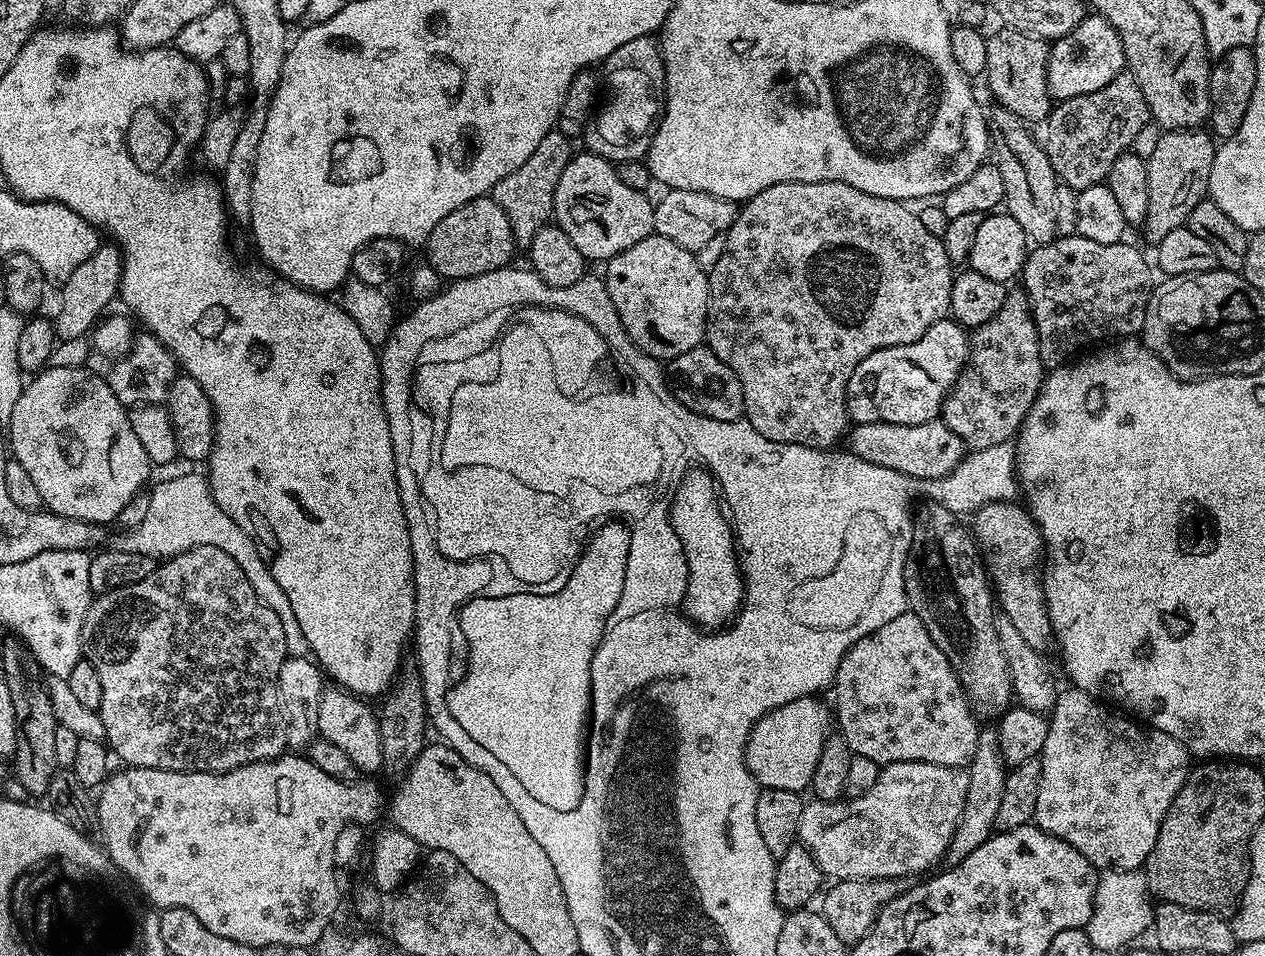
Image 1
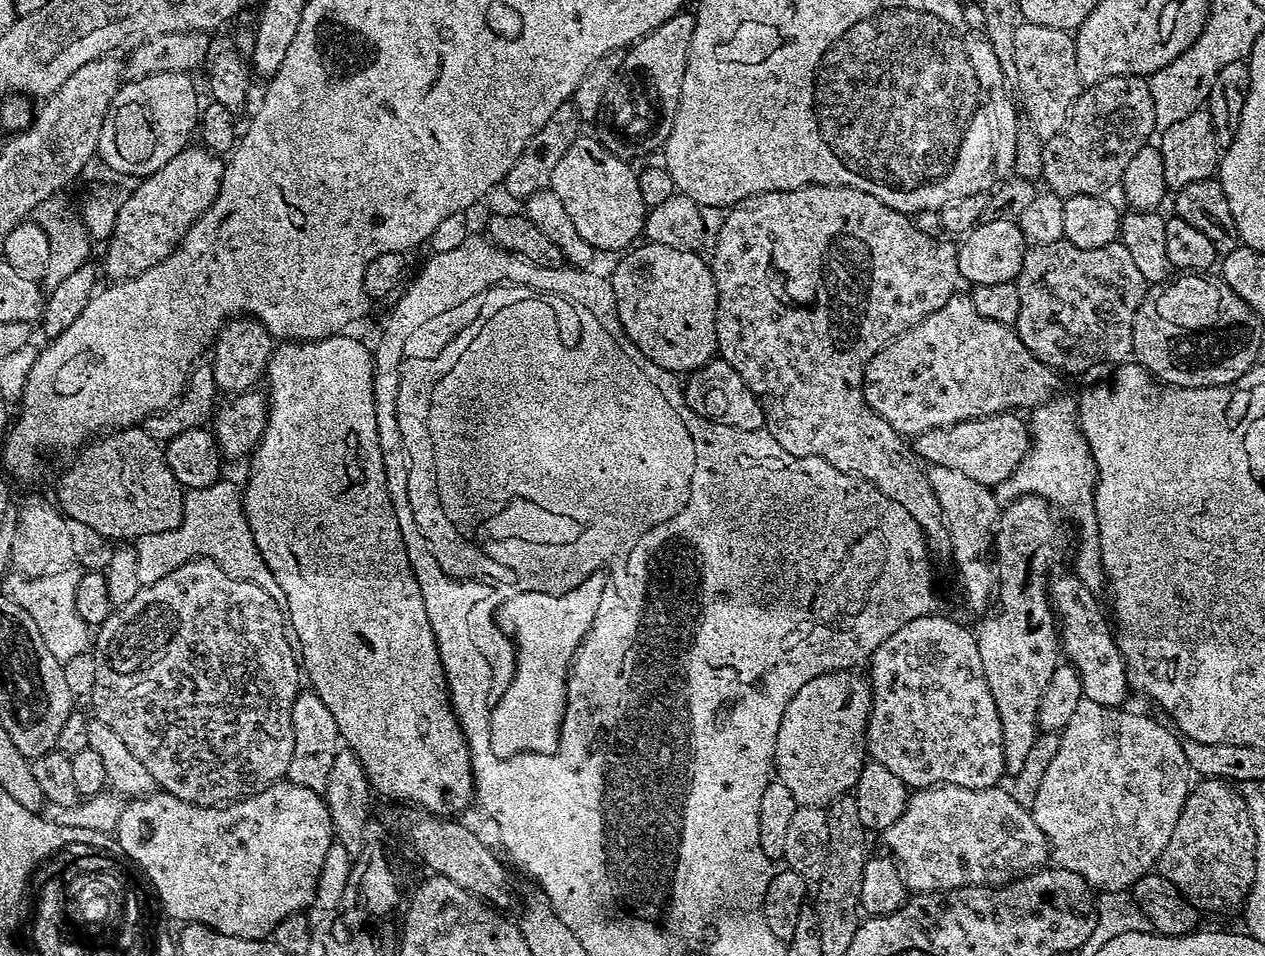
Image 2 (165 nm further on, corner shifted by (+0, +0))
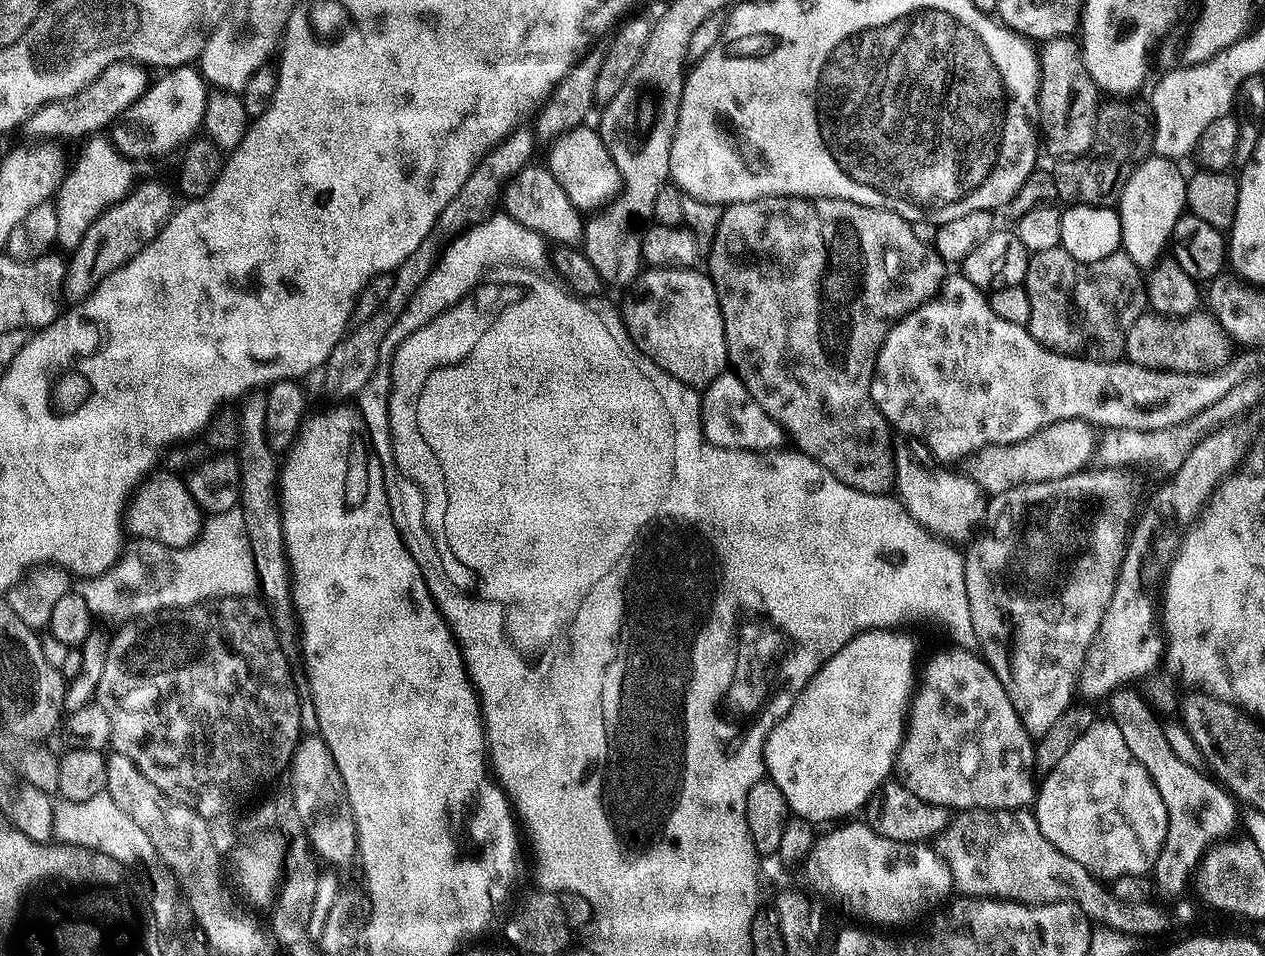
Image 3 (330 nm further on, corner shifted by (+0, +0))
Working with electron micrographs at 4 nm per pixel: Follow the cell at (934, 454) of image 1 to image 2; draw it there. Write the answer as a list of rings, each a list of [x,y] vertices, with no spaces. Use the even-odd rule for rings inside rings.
[[[997,414],[926,430],[911,441],[910,447],[925,465],[958,470],[958,474],[966,474],[966,478],[974,478],[974,482],[995,486],[1014,474],[1030,447],[1027,423],[1016,416],[1019,415]]]

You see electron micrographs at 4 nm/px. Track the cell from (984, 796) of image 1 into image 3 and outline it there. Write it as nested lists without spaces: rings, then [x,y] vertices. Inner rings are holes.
[[[1096,466],[1091,470],[1075,472],[1066,478],[1058,478],[1050,482],[1030,482],[1022,486],[1014,486],[1014,490],[1002,490],[1002,494],[993,496],[987,501],[982,527],[964,552],[966,598],[970,602],[970,622],[974,622],[976,648],[982,659],[990,666],[990,670],[994,670],[998,682],[1002,682],[1014,710],[1020,715],[1022,726],[1026,726],[1026,730],[1034,738],[1044,736],[1046,730],[1050,730],[1050,726],[1054,726],[1054,722],[1062,718],[1066,709],[1073,707],[1072,695],[1074,697],[1077,695],[1080,672],[1084,669],[1088,651],[1098,634],[1098,628],[1102,626],[1102,616],[1106,614],[1106,606],[1110,606],[1110,598],[1114,594],[1120,567],[1124,562],[1124,552],[1128,549],[1128,537],[1138,515],[1138,505],[1141,503],[1140,484],[1131,474],[1133,473],[1127,467]]]

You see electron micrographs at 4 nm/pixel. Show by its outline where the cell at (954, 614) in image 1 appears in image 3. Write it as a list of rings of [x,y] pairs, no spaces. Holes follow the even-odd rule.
[[[763,196],[757,200],[747,200],[746,202],[727,205],[721,212],[724,213],[721,214],[720,221],[716,224],[716,233],[712,236],[712,249],[710,249],[709,252],[707,249],[706,252],[706,260],[708,256],[706,271],[710,279],[714,282],[714,290],[718,294],[718,306],[722,310],[722,318],[724,319],[726,346],[728,347],[728,363],[731,371],[735,372],[738,378],[742,378],[742,382],[746,386],[746,390],[750,390],[754,402],[758,402],[758,406],[762,406],[762,410],[766,410],[766,414],[770,414],[770,418],[774,418],[774,422],[780,424],[780,427],[783,428],[786,433],[787,439],[791,441],[791,443],[793,440],[793,442],[797,444],[795,447],[805,456],[809,456],[814,462],[818,462],[826,470],[830,470],[830,474],[834,474],[834,478],[838,478],[838,482],[842,482],[854,490],[862,490],[866,494],[874,494],[875,496],[891,493],[896,483],[896,458],[894,455],[894,447],[892,448],[893,433],[890,431],[888,421],[885,420],[884,415],[878,410],[876,403],[872,401],[872,376],[876,373],[876,359],[882,350],[886,334],[890,334],[890,330],[903,316],[910,314],[915,308],[925,304],[927,300],[932,299],[932,297],[940,291],[940,286],[944,283],[946,275],[944,260],[938,255],[932,244],[927,244],[926,242],[921,242],[918,238],[914,238],[911,220],[902,218],[890,210],[862,206],[858,202],[846,202],[845,200],[835,200],[834,198],[813,200],[807,196]]]

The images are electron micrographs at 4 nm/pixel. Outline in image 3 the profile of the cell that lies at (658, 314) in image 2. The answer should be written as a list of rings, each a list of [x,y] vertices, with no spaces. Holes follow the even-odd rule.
[[[648,268],[641,271],[636,277],[636,281],[630,285],[630,291],[627,293],[628,301],[624,304],[624,324],[628,327],[628,336],[636,343],[636,348],[641,353],[641,357],[650,359],[662,370],[666,370],[666,374],[670,374],[674,378],[678,378],[682,382],[686,382],[691,388],[703,390],[708,384],[714,382],[721,372],[729,367],[728,363],[728,347],[726,346],[726,330],[724,329],[724,319],[722,318],[722,310],[718,306],[718,294],[714,290],[714,282],[708,276],[707,271],[695,268]]]

